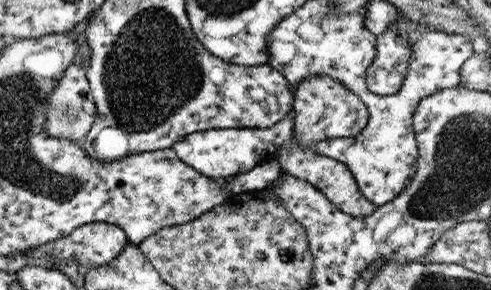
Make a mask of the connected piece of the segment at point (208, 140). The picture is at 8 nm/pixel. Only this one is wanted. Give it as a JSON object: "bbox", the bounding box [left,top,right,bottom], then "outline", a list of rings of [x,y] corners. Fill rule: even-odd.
{"bbox":[172,110,295,181],"outline":[[[293,110],[269,129],[212,129],[193,132],[172,146],[178,158],[200,174],[217,181],[248,172],[255,166],[274,162],[284,143],[295,141]]]}

